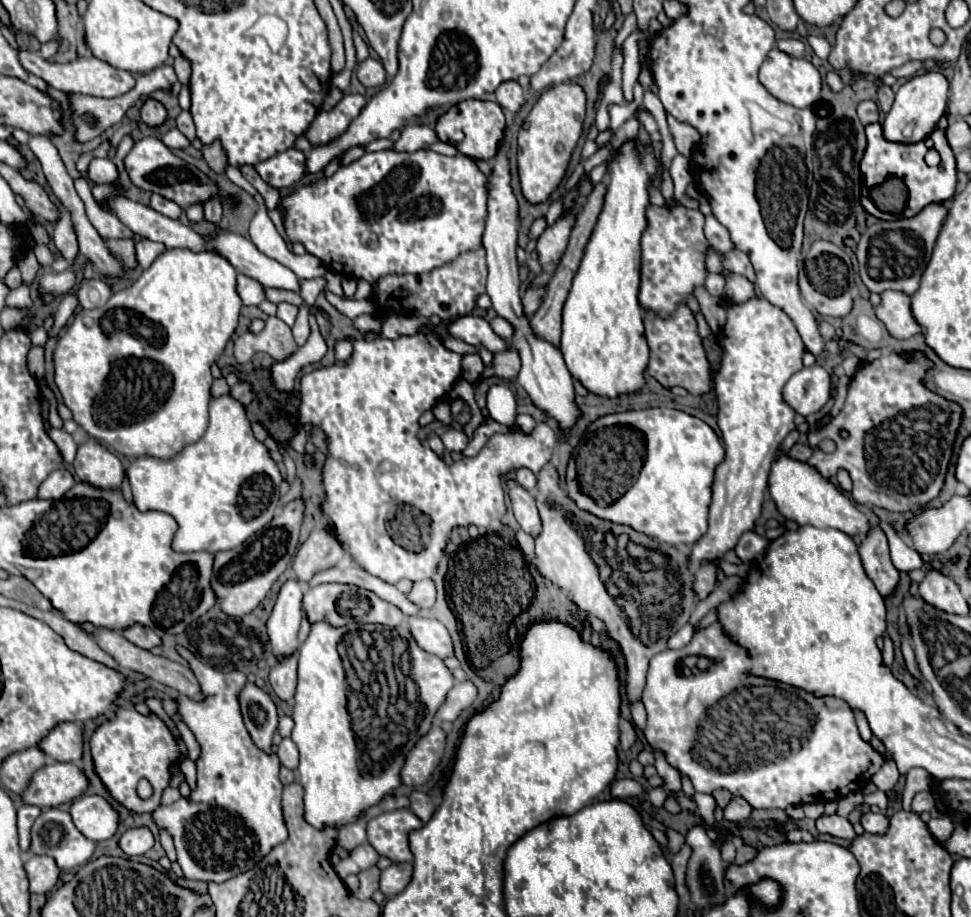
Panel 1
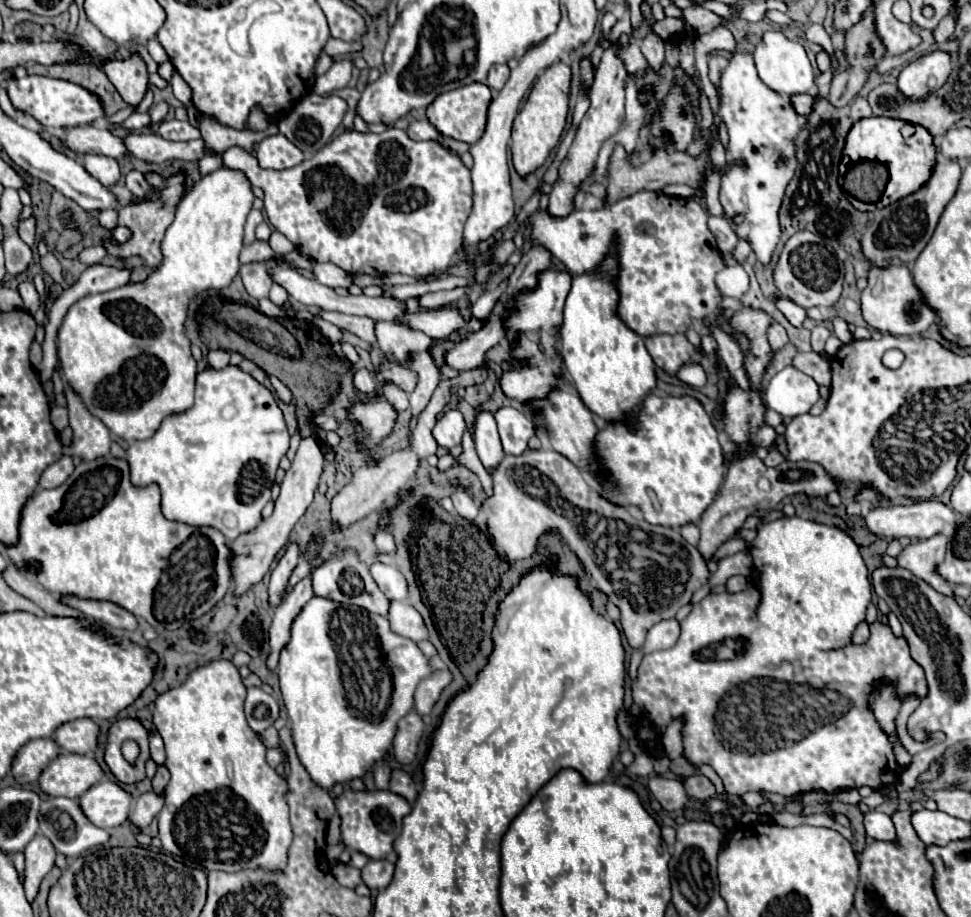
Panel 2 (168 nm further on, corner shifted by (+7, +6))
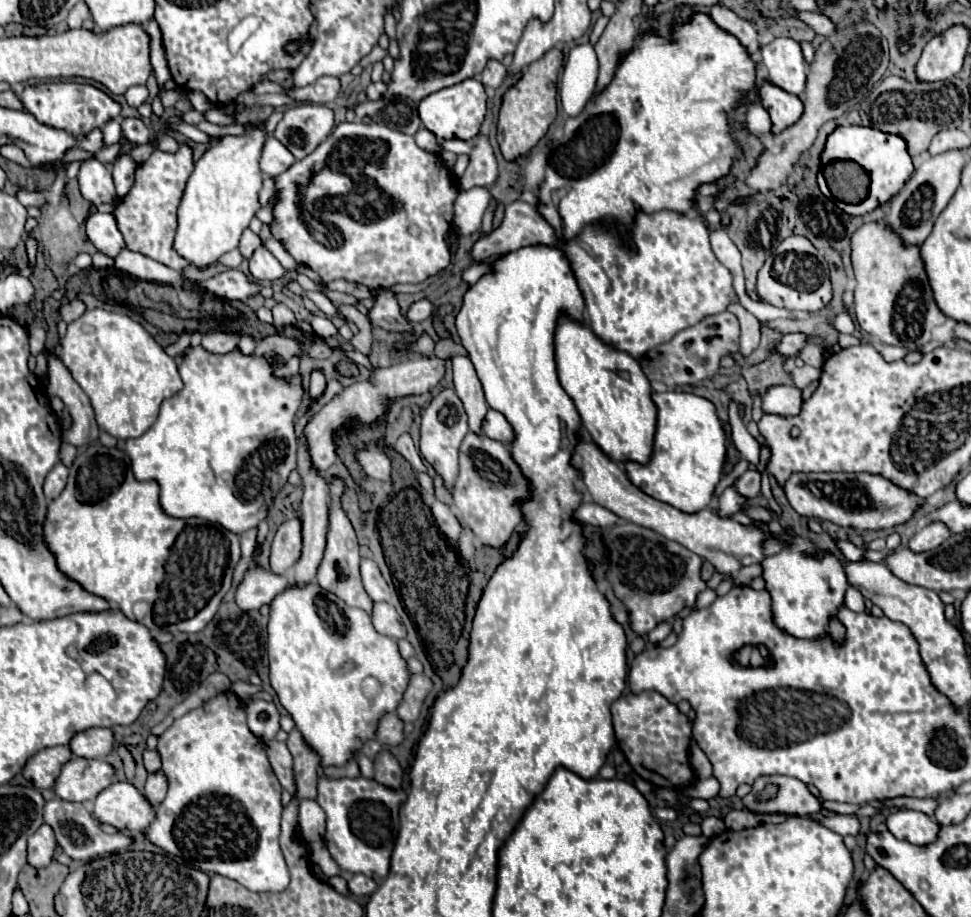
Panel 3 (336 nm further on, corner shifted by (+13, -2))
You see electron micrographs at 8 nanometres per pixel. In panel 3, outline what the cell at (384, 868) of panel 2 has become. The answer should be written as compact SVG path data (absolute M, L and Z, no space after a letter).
M352 875L348 879L348 889L352 895L370 895L370 893L374 893L376 887L378 887L376 881L366 875Z

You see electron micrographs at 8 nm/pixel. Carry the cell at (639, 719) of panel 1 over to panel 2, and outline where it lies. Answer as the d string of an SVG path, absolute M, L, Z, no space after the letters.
M666 619L666 621L656 623L648 631L648 637L646 637L644 645L638 651L632 653L632 659L630 659L630 679L636 679L636 667L638 667L640 659L642 659L642 655L660 649L660 643L664 643L664 649L672 647L676 643L678 635L680 635L680 623L676 619Z

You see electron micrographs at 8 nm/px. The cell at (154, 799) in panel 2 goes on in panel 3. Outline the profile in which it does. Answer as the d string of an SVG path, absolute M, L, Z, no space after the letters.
M158 771L158 773L148 775L148 781L146 781L146 785L144 785L142 795L146 795L146 801L148 801L152 807L156 807L156 805L160 805L160 803L164 801L166 789L168 789L168 781L166 781L164 773Z

